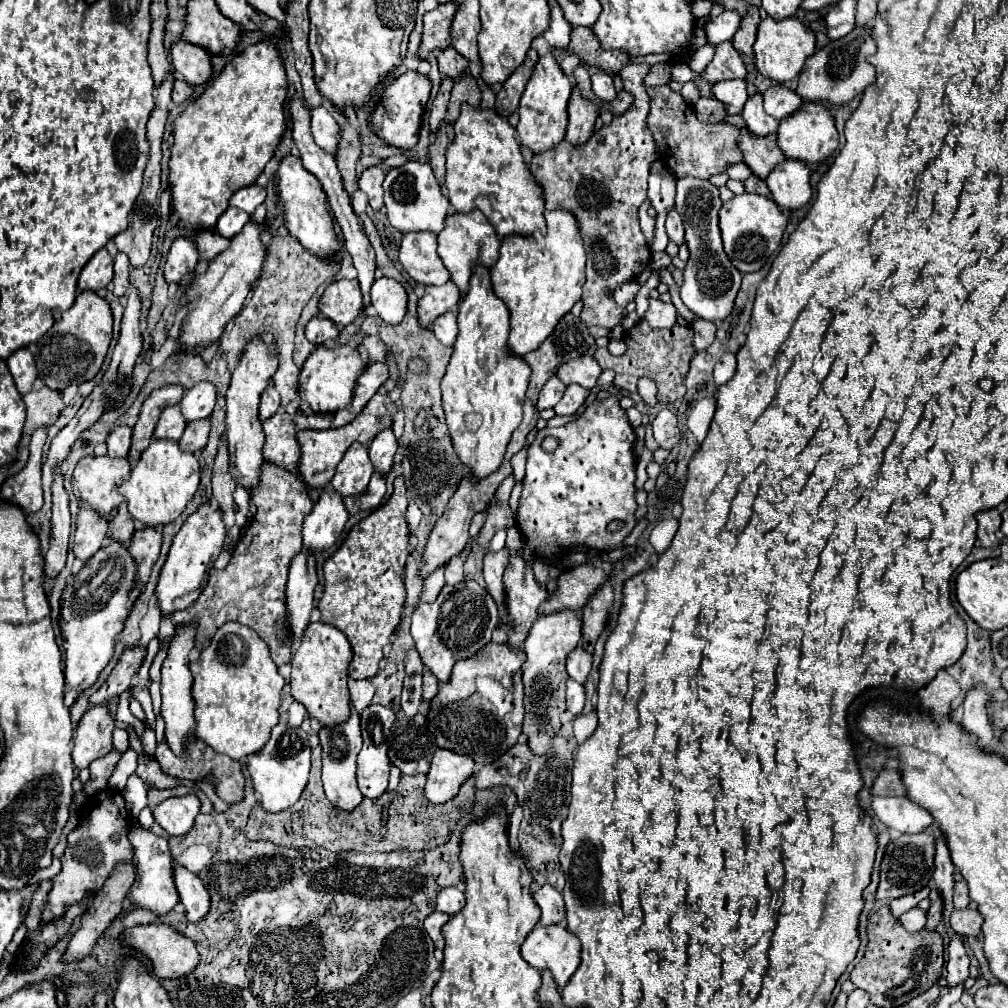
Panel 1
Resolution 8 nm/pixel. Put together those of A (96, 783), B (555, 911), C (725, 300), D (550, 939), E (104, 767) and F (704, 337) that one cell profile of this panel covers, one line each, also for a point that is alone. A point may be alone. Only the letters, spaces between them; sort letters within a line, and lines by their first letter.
A E
B
C
D
F

